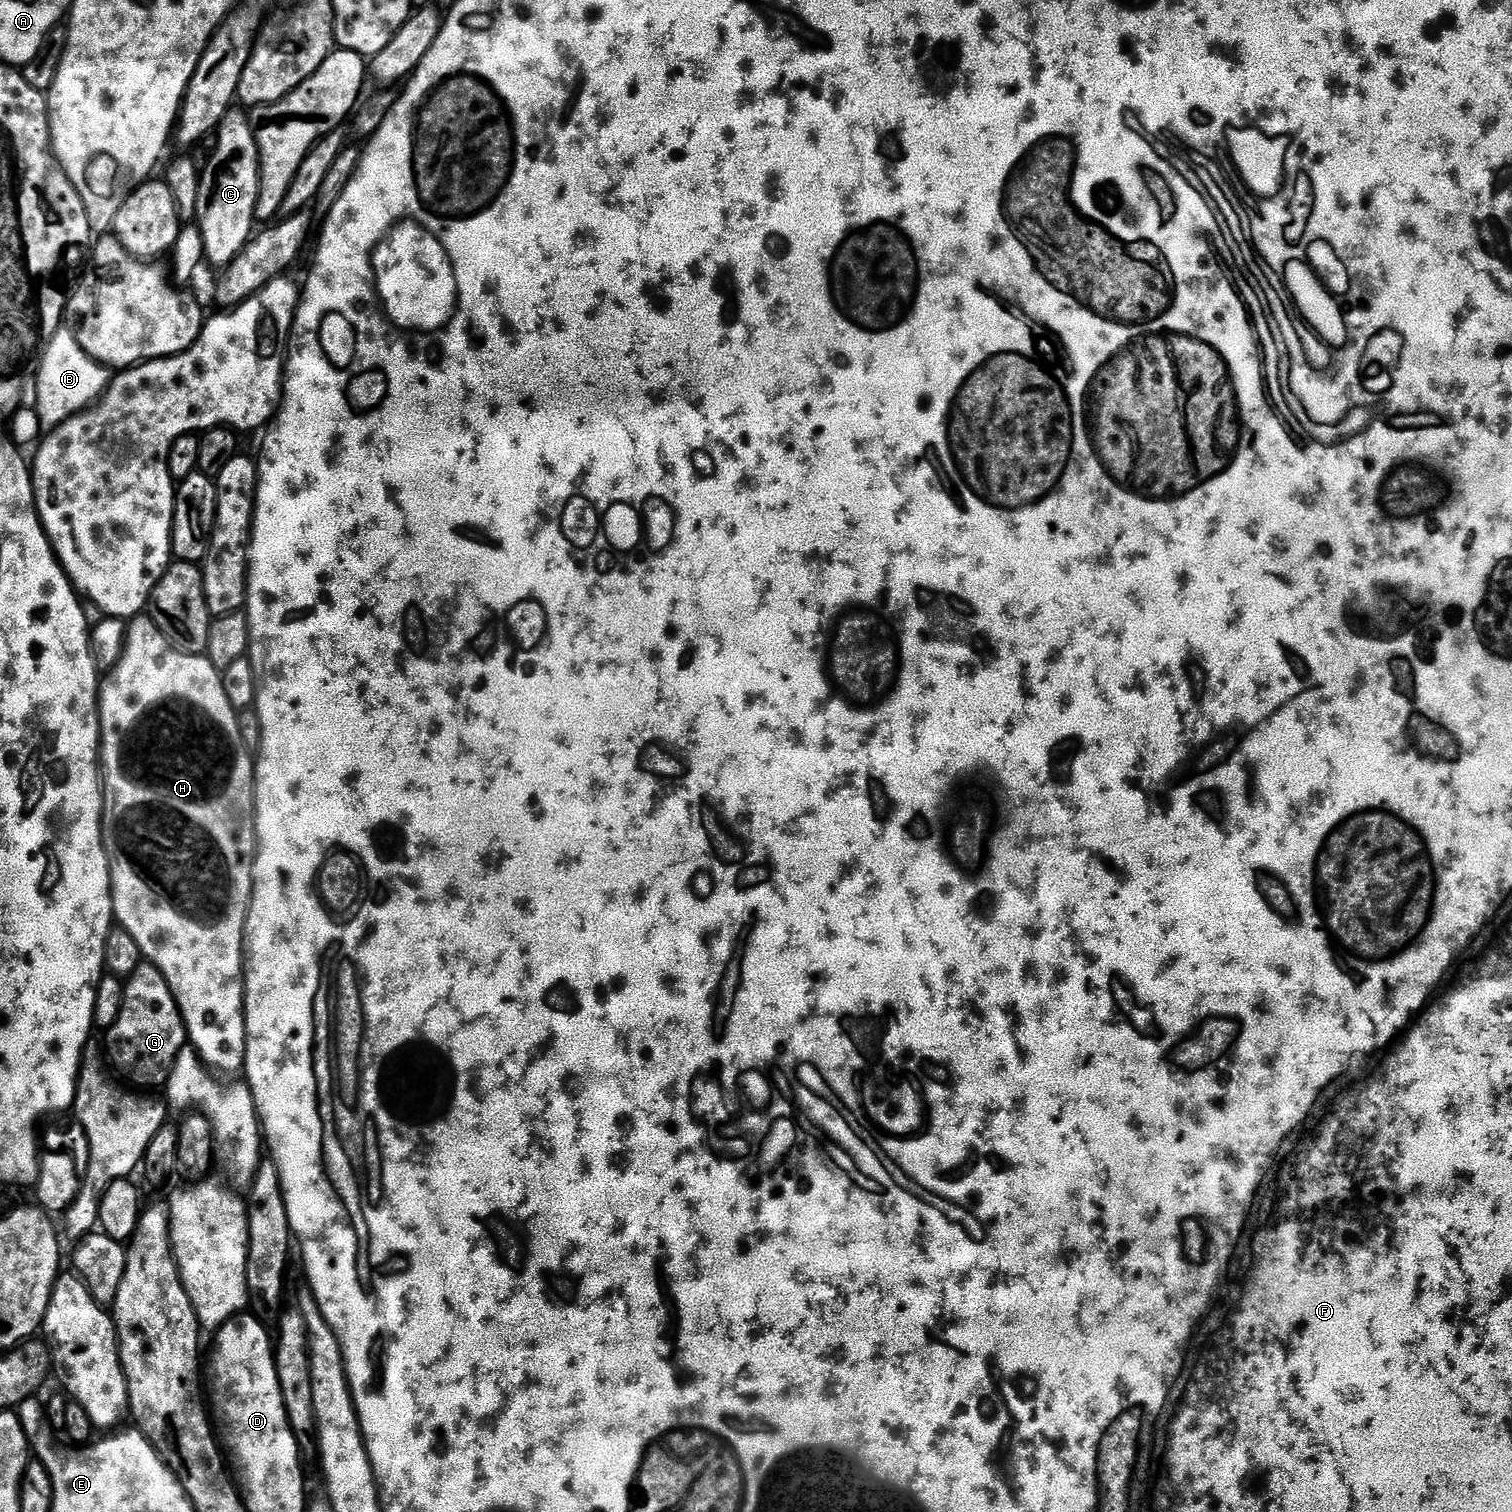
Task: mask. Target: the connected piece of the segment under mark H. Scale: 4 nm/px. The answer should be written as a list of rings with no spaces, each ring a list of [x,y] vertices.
[[[141,614],[133,616],[127,621],[128,637],[124,643],[124,653],[118,662],[115,672],[110,678],[105,679],[100,685],[100,767],[102,769],[102,787],[104,790],[104,845],[106,846],[106,858],[110,866],[110,878],[112,879],[112,911],[119,927],[128,931],[134,937],[134,942],[138,942],[140,955],[147,963],[153,964],[163,976],[168,980],[170,990],[174,994],[174,1002],[184,1019],[184,1028],[188,1031],[188,1039],[191,1047],[195,1048],[201,1060],[213,1073],[244,1071],[244,1059],[246,1058],[246,1022],[244,1021],[244,977],[242,969],[244,967],[244,927],[248,917],[248,907],[252,901],[252,868],[256,864],[256,770],[254,767],[253,753],[248,753],[248,748],[244,745],[244,736],[240,733],[240,720],[237,709],[230,706],[230,698],[226,698],[226,690],[222,686],[222,673],[208,661],[207,655],[191,656],[185,652],[180,652],[168,641],[158,630],[158,626],[153,622],[151,616]]]

